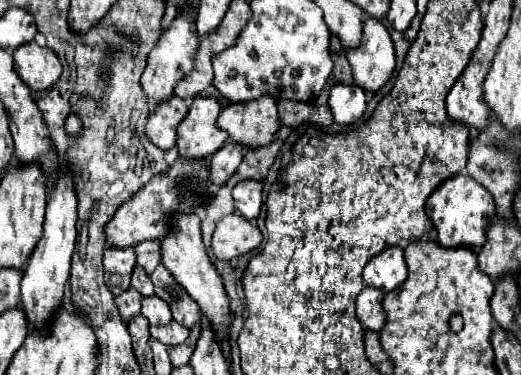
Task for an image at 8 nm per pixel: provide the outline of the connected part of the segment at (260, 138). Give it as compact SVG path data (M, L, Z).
M263 95L251 103L229 105L221 111L217 127L243 147L263 147L275 139L279 129L277 103L271 95Z

